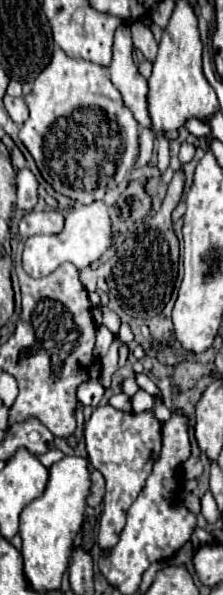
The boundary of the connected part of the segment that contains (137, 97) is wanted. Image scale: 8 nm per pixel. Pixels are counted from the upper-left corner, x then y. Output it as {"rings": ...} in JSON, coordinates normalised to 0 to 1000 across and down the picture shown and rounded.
{"rings":[[[538,44],[511,57],[511,97],[484,111],[502,141],[538,151],[556,175],[592,185],[610,205],[637,215],[682,218],[682,198],[664,185],[664,138],[610,118],[592,104],[592,64],[583,47]]]}

